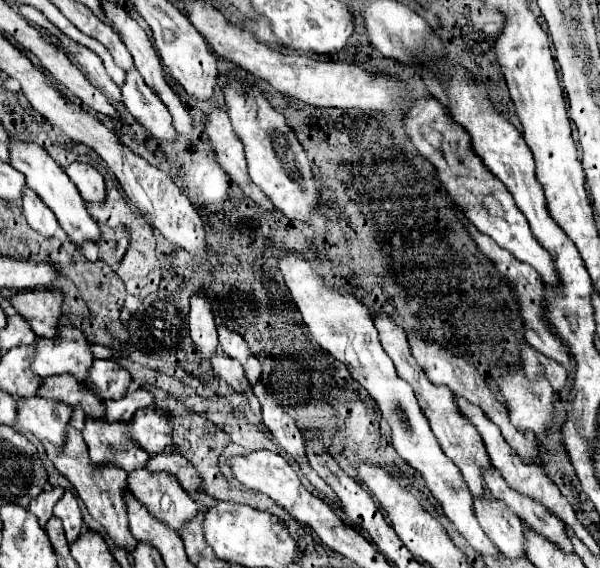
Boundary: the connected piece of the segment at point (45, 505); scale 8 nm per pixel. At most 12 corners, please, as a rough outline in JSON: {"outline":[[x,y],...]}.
{"outline":[[63,489],[43,491],[29,511],[45,527],[53,517],[53,507],[61,499]]}

